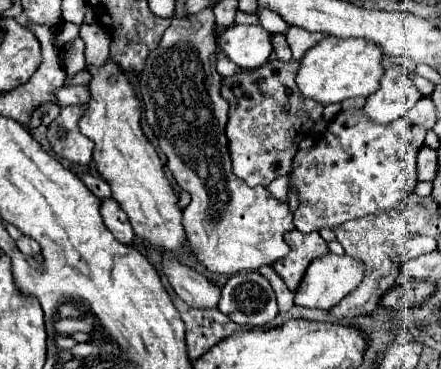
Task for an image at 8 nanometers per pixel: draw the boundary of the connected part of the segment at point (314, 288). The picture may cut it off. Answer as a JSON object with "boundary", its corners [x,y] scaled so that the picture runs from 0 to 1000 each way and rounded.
{"boundary":[[[746,686],[728,702],[714,702],[673,789],[669,789],[669,827],[683,827],[683,832],[701,832],[701,837],[737,837],[746,843],[751,832],[760,832],[787,794],[796,794],[796,783],[805,783],[805,772],[814,772],[814,762],[823,756],[823,718],[814,718],[814,707],[787,696],[787,691],[760,691],[760,686]]]}

